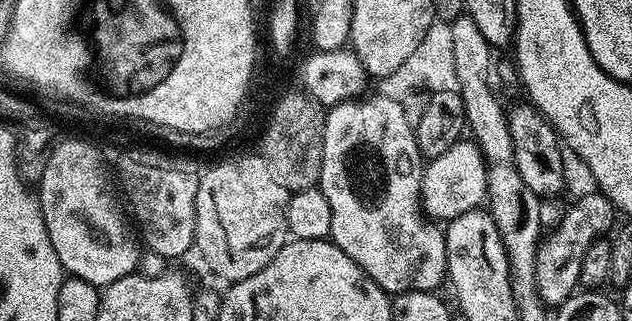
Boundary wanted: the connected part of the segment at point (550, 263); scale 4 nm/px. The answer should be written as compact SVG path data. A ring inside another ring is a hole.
M605 192L586 193L574 206L571 204L567 208L566 217L558 224L557 229L549 230L539 240L538 294L543 305L562 305L579 288L578 276L580 263L584 263L584 251L588 251L594 241L605 238L615 228L614 216L615 207Z

